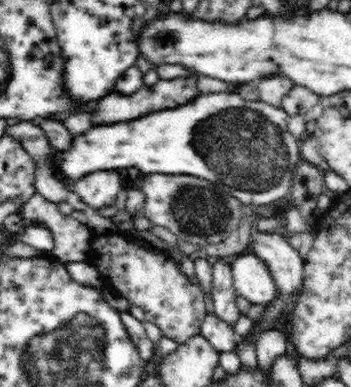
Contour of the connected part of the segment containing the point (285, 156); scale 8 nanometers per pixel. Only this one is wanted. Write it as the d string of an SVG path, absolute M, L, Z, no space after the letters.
M199 93L189 103L178 108L153 112L127 123L91 127L87 129L87 133L76 134L71 139L71 145L63 149L67 153L57 153L53 161L63 173L69 175L69 181L72 182L94 172L124 172L127 168L137 168L143 175L159 173L167 176L199 177L220 185L243 206L269 205L289 193L295 167L301 159L300 139L295 138L287 128L289 117L290 114L281 108L261 101L246 101L239 93Z

